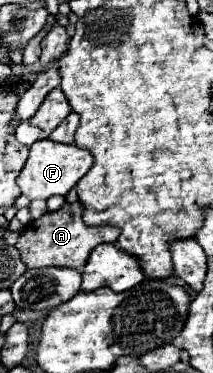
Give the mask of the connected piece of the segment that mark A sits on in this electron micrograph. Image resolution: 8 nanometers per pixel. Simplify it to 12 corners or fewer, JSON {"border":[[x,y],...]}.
{"border":[[82,203],[32,221],[16,243],[22,263],[80,271],[120,229],[88,227]]}

